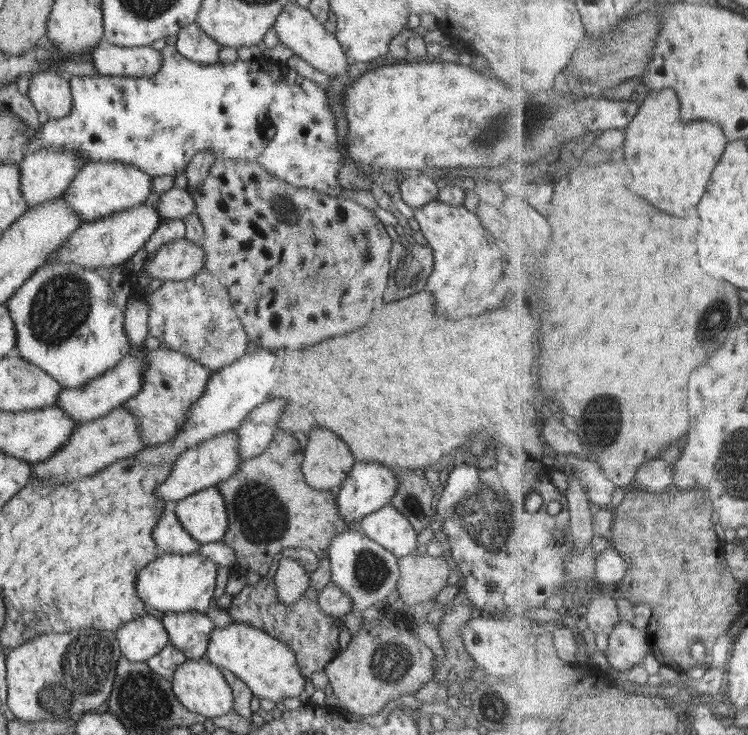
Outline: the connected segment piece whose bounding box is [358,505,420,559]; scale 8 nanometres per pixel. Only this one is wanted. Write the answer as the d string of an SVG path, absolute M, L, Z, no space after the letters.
M391 505L362 518L358 528L398 559L420 550L417 547L417 533L410 521Z

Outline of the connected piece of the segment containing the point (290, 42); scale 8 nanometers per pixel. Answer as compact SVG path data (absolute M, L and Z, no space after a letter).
M288 1L271 28L276 31L280 43L286 44L294 55L310 66L331 77L340 76L349 71L351 61L344 55L335 34L327 31L327 26L316 20L308 9Z

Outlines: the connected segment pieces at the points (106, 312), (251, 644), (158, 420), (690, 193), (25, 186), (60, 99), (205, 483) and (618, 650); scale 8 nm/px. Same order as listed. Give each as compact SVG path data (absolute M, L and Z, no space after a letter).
M52 263L44 264L44 266L38 268L35 274L28 278L14 294L8 299L6 305L8 307L10 316L14 322L16 328L17 341L16 346L20 350L20 356L32 364L36 364L38 368L42 368L46 374L50 374L58 384L60 384L62 389L77 389L85 384L88 384L90 380L102 376L104 372L112 370L130 350L130 344L128 344L128 338L124 334L124 309L128 305L128 299L130 299L130 289L132 283L132 277L134 275L125 273L124 265L114 265L114 266L100 266L100 268L84 268L84 266L78 266L78 264L64 264Z
M231 622L224 628L215 628L210 633L206 658L213 665L229 670L236 678L244 681L260 699L267 698L280 705L285 698L296 698L305 693L306 680L292 648L253 625Z
M157 345L148 346L148 367L144 371L142 388L136 396L122 404L134 418L138 418L138 434L146 447L164 444L176 437L186 423L186 413L202 396L210 380L212 370L192 360L188 354L181 353Z
M674 88L664 90L650 91L642 104L640 114L627 129L628 140L625 148L626 160L634 172L634 184L632 188L640 192L642 196L650 198L654 204L658 204L662 210L688 218L692 214L692 208L696 208L702 198L708 192L708 186L714 178L714 170L718 168L720 161L727 153L728 145L731 144L731 138L728 137L726 130L714 122L714 126L708 126L708 123L692 123L683 118L683 103L680 93Z
M46 148L46 150L28 153L19 163L20 168L20 190L24 194L24 200L29 208L40 206L42 202L54 200L68 188L76 173L84 165L84 158L80 156L78 150L68 150L68 148Z
M44 70L32 74L29 99L45 119L58 119L72 111L72 86L58 71Z
M235 431L220 434L216 438L210 438L198 446L192 446L184 450L172 466L172 470L165 482L157 486L155 498L159 499L164 506L170 507L178 501L199 492L217 486L220 482L232 477L239 468L240 456L238 456L238 434Z
M628 620L610 631L610 645L606 654L618 670L632 670L636 664L643 664L651 650L650 631L640 630Z

